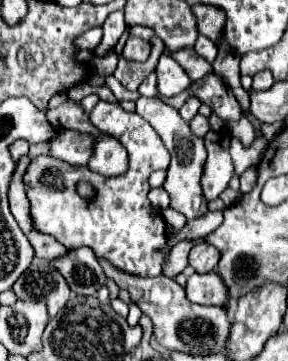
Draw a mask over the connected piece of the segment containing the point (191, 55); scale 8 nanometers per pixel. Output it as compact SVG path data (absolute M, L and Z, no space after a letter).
M182 48L182 50L176 50L176 52L168 52L164 50L164 54L172 56L184 70L186 74L190 76L190 80L202 80L206 74L212 72L212 66L194 52L194 48Z

